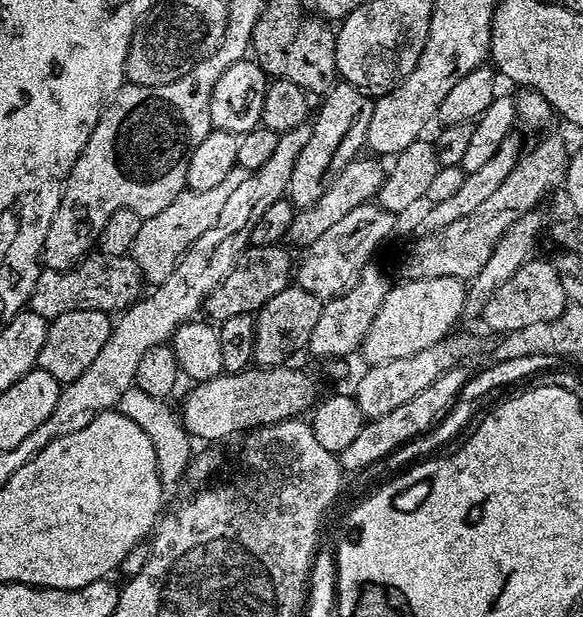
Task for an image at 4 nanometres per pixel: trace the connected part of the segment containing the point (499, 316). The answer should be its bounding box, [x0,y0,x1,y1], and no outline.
[480,259,567,335]

